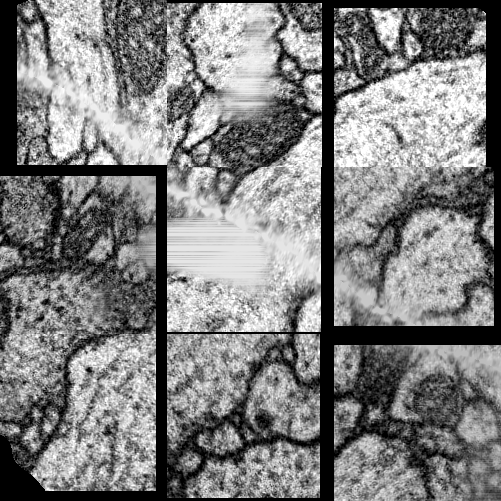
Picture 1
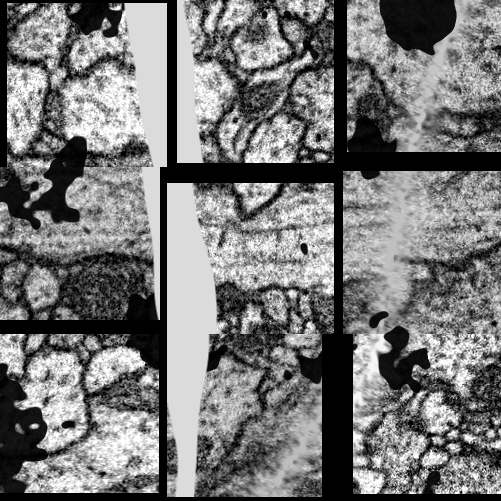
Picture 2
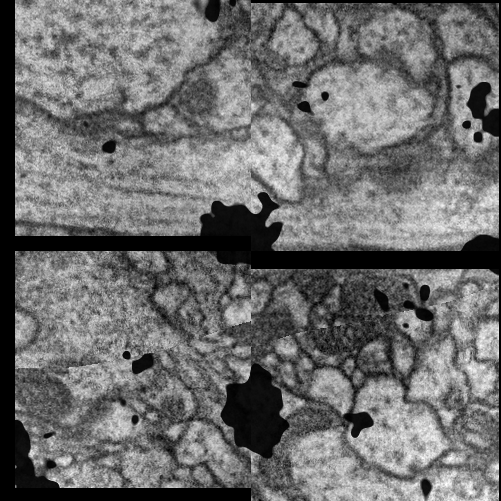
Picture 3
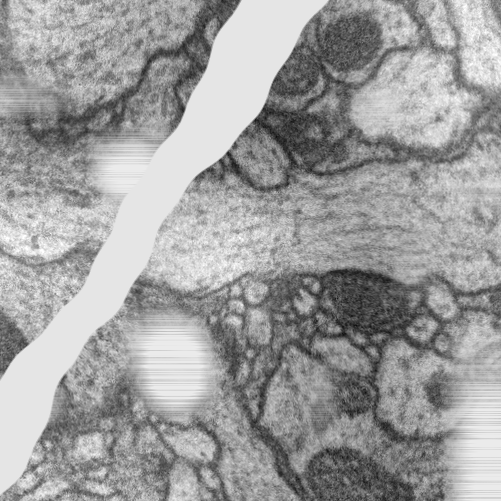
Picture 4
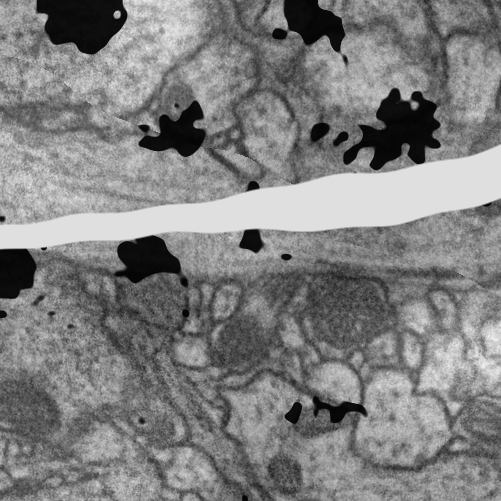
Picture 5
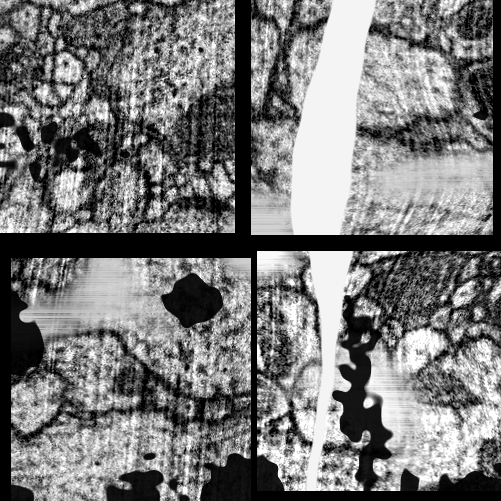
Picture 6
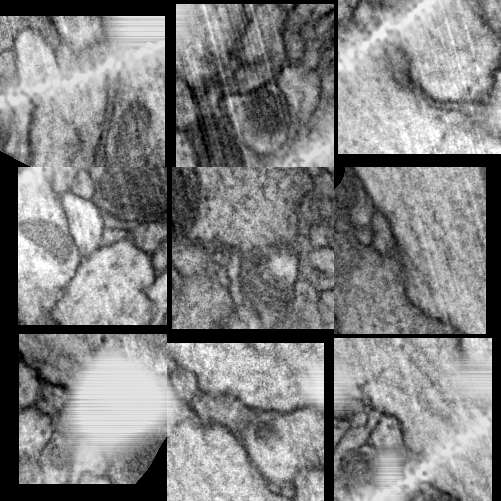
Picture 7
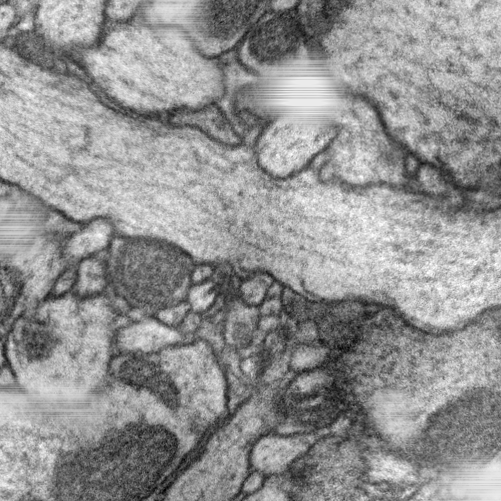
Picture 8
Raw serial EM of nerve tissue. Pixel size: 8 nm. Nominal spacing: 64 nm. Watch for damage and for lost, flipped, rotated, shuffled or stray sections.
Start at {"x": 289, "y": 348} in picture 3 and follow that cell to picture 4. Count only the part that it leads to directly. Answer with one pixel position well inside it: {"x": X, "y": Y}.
{"x": 303, "y": 303}

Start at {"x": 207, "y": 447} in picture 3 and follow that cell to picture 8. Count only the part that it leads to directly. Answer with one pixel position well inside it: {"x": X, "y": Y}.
{"x": 272, "y": 454}

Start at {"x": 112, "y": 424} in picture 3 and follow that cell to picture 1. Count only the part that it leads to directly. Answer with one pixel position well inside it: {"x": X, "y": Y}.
{"x": 5, "y": 258}

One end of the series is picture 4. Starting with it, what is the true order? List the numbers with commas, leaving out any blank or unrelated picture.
4, 8, 1, 7, 6, 2, 5, 3

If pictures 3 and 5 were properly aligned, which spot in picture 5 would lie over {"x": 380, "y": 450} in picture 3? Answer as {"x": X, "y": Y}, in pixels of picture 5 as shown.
{"x": 388, "y": 445}

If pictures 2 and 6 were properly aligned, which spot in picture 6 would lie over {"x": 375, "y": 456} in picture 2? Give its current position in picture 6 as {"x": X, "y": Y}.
{"x": 94, "y": 213}

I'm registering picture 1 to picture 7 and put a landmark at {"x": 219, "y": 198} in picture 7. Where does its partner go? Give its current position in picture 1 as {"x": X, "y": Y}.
{"x": 30, "y": 308}

